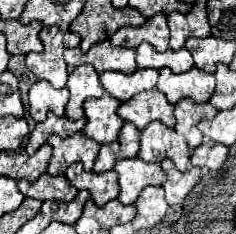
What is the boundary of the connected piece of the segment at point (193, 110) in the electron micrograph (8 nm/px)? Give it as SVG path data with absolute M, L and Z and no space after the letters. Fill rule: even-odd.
M182 99L174 105L174 117L176 117L176 133L186 139L190 149L198 147L202 143L202 133L198 129L198 123L206 117L214 117L216 109L208 103L194 103L190 99Z

